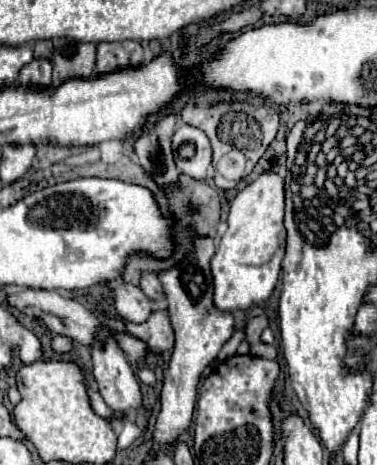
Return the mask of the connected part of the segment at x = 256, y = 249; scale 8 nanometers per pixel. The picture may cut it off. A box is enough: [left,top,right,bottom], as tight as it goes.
[212,170,284,310]

